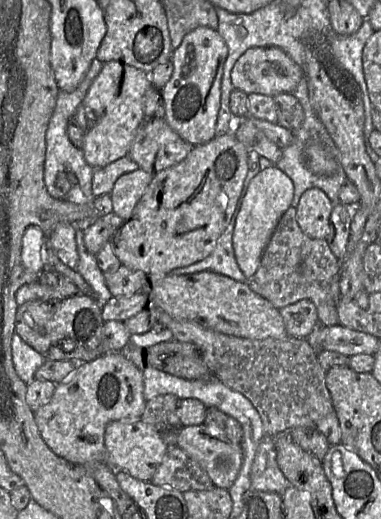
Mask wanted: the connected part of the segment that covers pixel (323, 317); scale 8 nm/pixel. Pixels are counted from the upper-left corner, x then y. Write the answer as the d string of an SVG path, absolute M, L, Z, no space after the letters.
M291 205L281 217L269 244L263 252L256 273L247 280L250 289L280 310L300 300L310 300L316 307L319 321L325 327L339 324L331 283L340 279L340 263L326 240L305 235L297 223L296 209Z

